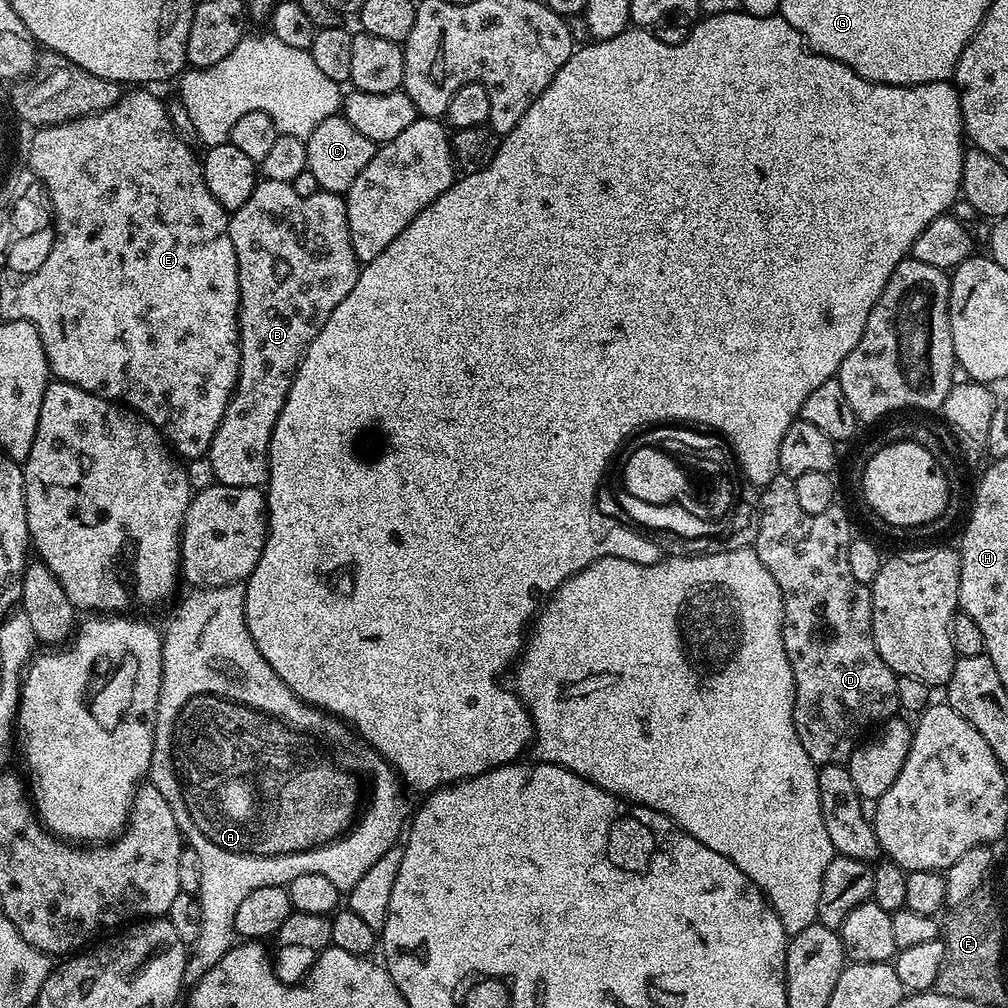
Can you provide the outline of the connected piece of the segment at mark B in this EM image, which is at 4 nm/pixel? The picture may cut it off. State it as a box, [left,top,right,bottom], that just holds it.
[207,179,361,488]

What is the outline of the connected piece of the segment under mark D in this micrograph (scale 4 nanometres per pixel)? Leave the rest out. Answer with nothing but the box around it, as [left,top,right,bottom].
[754,474,901,766]

